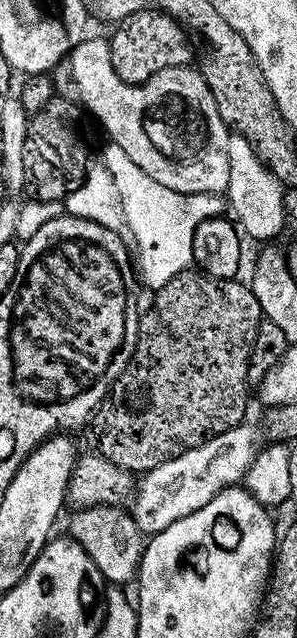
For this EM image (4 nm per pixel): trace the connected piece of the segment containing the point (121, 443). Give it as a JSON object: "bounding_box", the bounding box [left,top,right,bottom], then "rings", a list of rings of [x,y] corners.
{"bounding_box":[97,271,264,475],"rings":[[[184,271],[173,276],[173,279],[155,293],[155,301],[151,305],[151,310],[138,318],[139,346],[134,346],[133,356],[121,378],[124,405],[104,403],[97,410],[97,422],[99,421],[97,453],[109,463],[115,464],[132,475],[142,475],[148,473],[153,467],[161,467],[161,463],[169,463],[169,459],[177,459],[177,455],[193,447],[205,444],[211,437],[216,437],[233,427],[244,424],[246,417],[243,416],[247,413],[247,388],[249,388],[247,372],[249,371],[251,341],[255,337],[259,322],[264,320],[264,316],[257,295],[253,295],[250,284],[243,282],[242,285],[241,282],[242,280],[239,279],[216,281],[214,277],[208,277],[202,271]]]}

